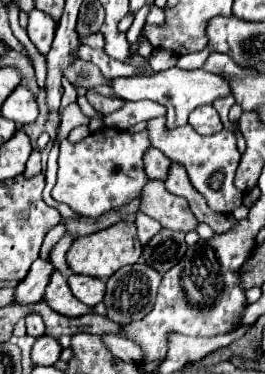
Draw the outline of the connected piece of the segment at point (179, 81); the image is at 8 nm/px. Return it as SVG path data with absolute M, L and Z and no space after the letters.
M169 68L165 72L149 74L149 76L131 76L131 78L113 78L109 86L115 90L115 96L123 100L153 100L167 108L167 128L185 126L187 118L197 106L213 104L217 98L225 98L231 94L231 84L225 76L197 70L181 70L181 68Z

